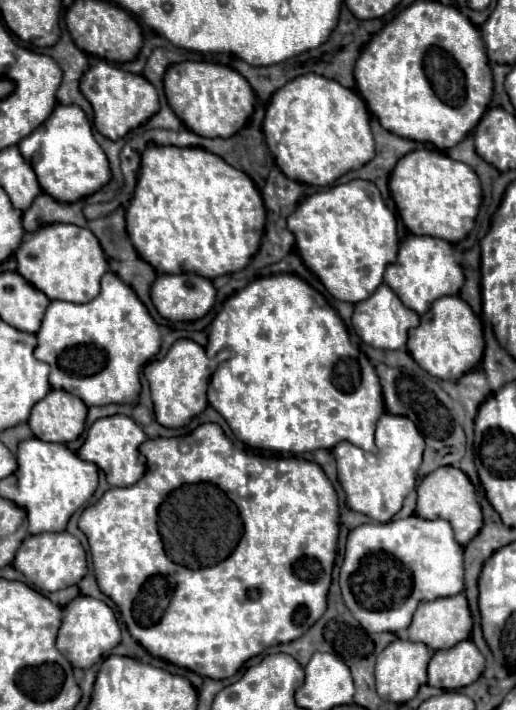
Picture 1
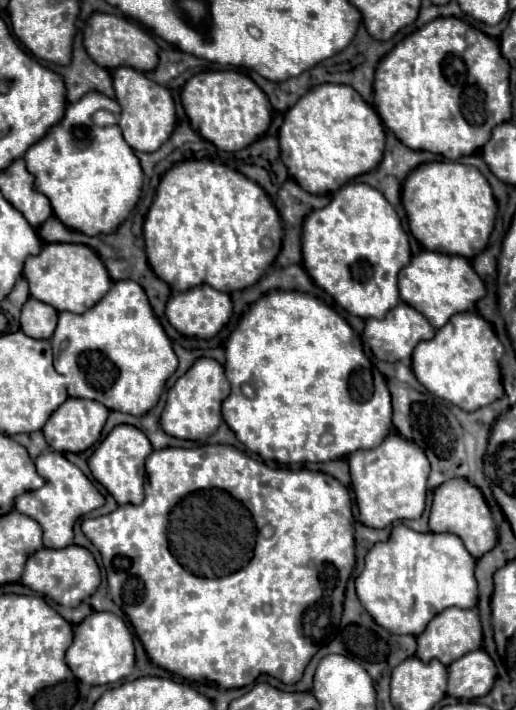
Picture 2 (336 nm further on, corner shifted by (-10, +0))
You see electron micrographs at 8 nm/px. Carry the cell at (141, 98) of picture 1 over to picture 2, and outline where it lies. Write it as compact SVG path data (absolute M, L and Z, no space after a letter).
M116 68L112 72L112 80L114 80L114 90L116 90L116 100L122 108L118 126L122 128L124 140L136 152L158 150L170 138L174 124L176 124L174 100L170 96L168 88L148 80L142 72L132 70L132 68Z

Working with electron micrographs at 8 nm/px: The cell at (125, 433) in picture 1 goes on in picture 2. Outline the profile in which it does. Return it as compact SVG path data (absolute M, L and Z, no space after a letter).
M120 424L98 444L94 454L88 460L92 476L114 496L118 504L140 504L144 500L144 460L152 452L152 444L146 434L134 426Z

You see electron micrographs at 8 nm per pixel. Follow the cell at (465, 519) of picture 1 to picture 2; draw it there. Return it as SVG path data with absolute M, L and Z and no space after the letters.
M452 478L434 490L434 500L430 510L430 530L458 534L474 558L480 558L488 550L492 550L498 538L492 514L482 498L482 492L476 486L468 484L466 478Z

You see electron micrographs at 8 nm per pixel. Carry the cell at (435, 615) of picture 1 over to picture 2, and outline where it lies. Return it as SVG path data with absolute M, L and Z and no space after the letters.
M446 608L444 612L436 614L426 630L418 636L418 650L416 656L422 662L440 660L444 666L452 664L456 658L464 656L466 652L478 650L482 646L482 626L476 610L464 610L464 608Z

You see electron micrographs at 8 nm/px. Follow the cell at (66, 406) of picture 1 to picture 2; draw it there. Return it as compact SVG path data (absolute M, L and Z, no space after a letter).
M68 398L62 406L58 406L48 422L42 428L42 434L52 450L56 452L84 452L92 444L100 440L102 428L106 424L110 410L106 406L100 406L100 402L82 400L82 398Z

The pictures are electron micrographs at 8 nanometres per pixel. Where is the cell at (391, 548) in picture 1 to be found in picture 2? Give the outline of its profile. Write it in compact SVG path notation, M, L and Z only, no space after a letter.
M398 524L392 528L386 542L376 542L368 550L364 570L356 578L356 594L378 626L392 634L418 636L440 610L450 606L476 608L478 584L474 566L476 560L456 534L424 534Z

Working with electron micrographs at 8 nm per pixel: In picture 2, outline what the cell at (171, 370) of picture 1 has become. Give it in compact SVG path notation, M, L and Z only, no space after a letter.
M198 358L184 376L176 380L176 384L168 390L166 400L166 424L164 424L164 412L160 418L160 424L166 434L186 440L200 440L208 438L216 432L216 428L222 422L220 406L222 400L230 394L230 382L224 376L224 368L214 358Z

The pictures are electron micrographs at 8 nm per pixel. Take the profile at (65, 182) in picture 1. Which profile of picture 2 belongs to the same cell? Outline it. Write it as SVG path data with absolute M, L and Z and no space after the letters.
M90 92L74 104L68 104L64 118L52 126L46 136L32 144L24 154L28 170L36 176L36 190L48 196L56 218L60 218L68 228L80 230L88 236L96 236L100 232L112 232L120 222L126 220L130 210L136 206L140 190L142 190L142 168L134 154L134 150L124 142L118 126L98 126L92 116L98 110L108 110L112 114L120 114L120 106L116 100L106 98L100 92Z

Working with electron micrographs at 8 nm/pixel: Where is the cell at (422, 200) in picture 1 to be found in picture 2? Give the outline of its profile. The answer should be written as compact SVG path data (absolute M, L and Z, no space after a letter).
M426 162L414 168L404 182L402 206L412 236L426 250L466 258L486 248L496 220L496 200L488 180L478 168L460 162Z

